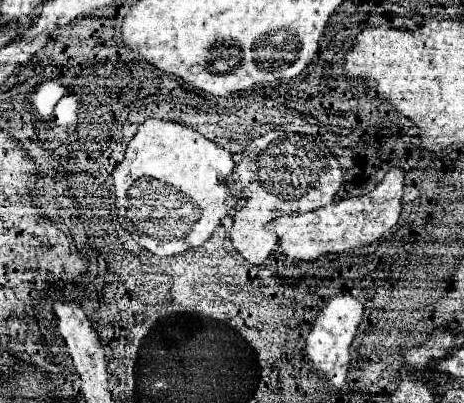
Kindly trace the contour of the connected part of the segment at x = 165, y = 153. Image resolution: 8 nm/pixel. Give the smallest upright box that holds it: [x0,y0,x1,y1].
[112,117,236,203]

